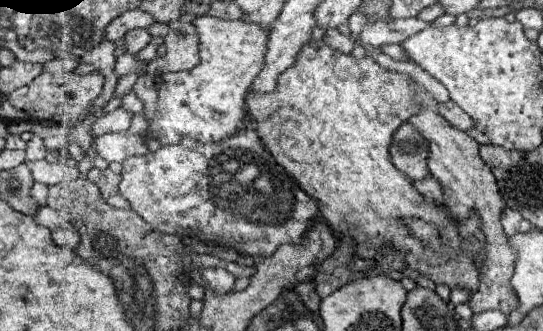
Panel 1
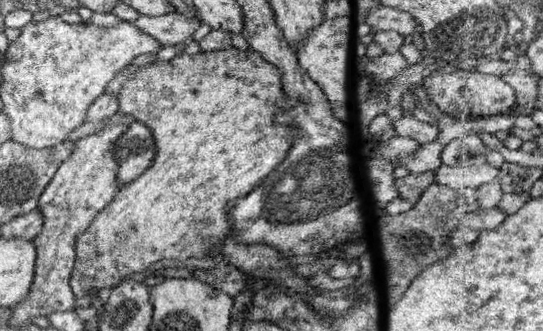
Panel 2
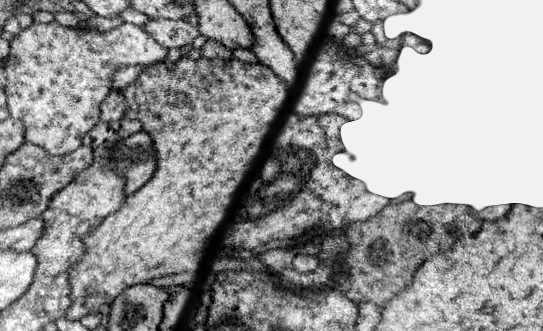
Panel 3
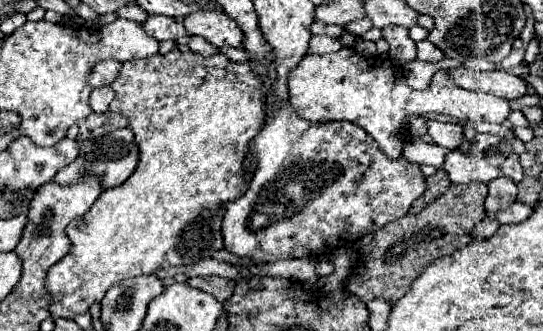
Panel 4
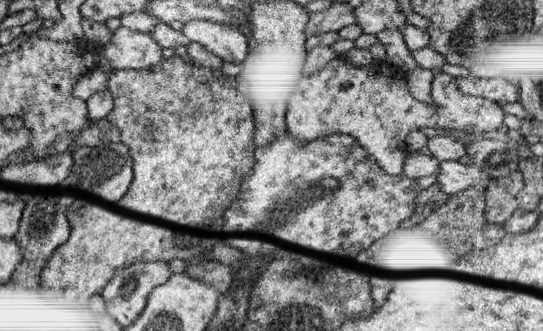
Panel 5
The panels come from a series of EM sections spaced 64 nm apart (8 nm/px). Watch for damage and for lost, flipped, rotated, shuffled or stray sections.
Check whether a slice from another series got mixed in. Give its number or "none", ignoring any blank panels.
none

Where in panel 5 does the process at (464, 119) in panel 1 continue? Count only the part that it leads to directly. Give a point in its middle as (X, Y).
(100, 105)

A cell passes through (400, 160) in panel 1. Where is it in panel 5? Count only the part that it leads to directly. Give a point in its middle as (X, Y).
(99, 177)

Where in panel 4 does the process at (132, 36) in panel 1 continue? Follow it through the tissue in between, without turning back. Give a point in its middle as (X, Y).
(403, 49)

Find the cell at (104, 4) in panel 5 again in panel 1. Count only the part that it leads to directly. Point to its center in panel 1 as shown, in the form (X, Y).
(462, 0)

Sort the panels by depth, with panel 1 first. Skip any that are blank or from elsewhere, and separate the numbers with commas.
1, 2, 3, 4, 5

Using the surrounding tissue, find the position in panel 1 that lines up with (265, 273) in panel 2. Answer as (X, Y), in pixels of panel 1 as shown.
(292, 276)

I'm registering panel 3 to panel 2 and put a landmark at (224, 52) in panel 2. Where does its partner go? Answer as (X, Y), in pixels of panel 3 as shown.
(226, 60)

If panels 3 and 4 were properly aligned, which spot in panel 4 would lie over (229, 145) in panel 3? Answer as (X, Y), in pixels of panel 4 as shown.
(214, 139)

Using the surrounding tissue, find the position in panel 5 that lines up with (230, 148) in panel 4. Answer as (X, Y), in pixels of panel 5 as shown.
(228, 162)

